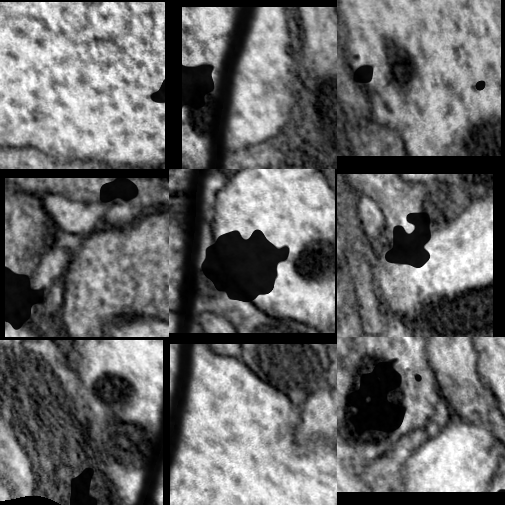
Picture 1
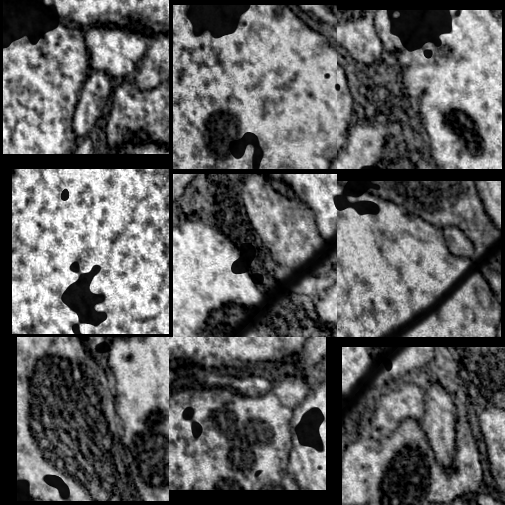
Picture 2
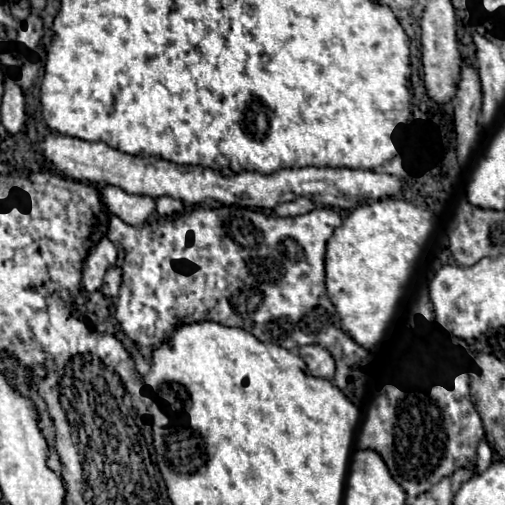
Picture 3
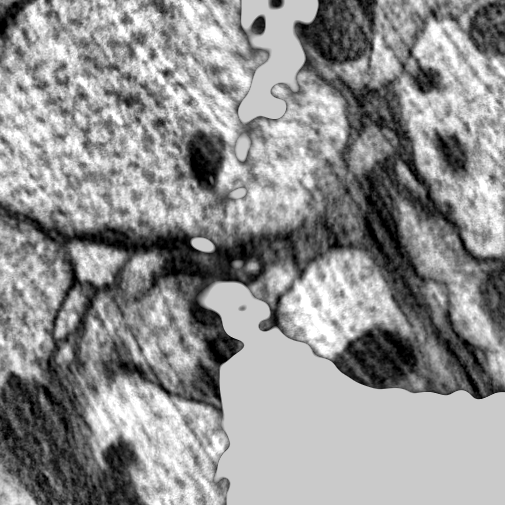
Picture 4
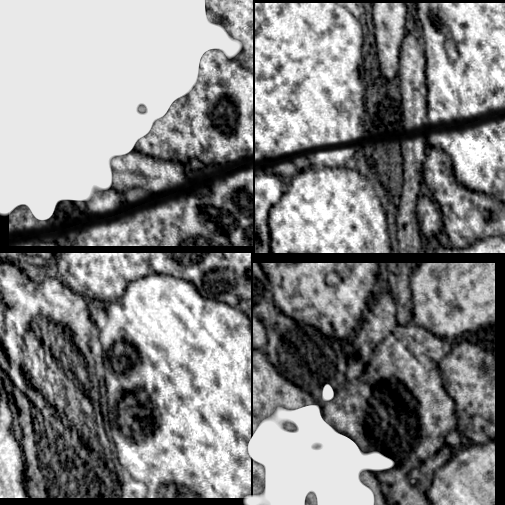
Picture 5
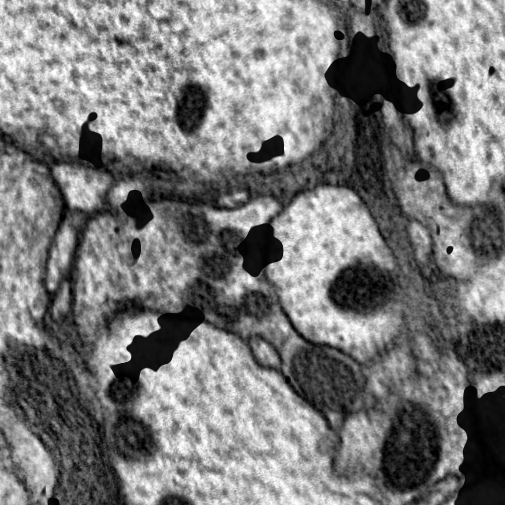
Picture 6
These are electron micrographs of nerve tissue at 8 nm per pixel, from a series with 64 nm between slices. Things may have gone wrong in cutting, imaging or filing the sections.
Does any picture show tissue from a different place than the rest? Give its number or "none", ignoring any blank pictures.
none

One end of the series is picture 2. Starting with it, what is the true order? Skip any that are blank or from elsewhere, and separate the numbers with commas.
2, 4, 6, 1, 3, 5

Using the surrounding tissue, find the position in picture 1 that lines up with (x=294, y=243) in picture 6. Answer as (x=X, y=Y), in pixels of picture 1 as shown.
(x=248, y=216)

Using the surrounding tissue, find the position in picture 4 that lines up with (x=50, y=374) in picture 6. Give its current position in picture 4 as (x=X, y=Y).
(x=49, y=420)

